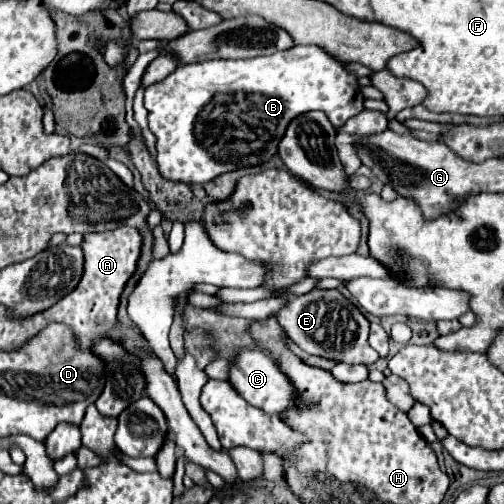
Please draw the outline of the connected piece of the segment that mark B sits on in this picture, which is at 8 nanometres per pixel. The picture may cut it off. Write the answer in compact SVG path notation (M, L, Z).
M294 45L292 49L278 51L268 57L238 61L218 59L202 61L198 65L180 65L172 75L146 89L144 107L148 109L150 131L158 137L156 161L162 177L200 185L216 179L222 173L260 165L274 157L288 123L308 111L320 109L328 115L334 127L342 127L350 117L366 109L358 77L346 69L344 61L332 57L318 45Z

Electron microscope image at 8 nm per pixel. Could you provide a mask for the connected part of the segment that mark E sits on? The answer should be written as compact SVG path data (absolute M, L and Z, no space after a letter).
M314 289L302 297L290 297L288 305L280 309L276 317L286 337L310 355L326 357L336 363L362 363L368 367L378 361L378 353L368 345L368 319L336 289Z

